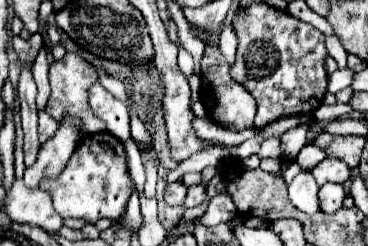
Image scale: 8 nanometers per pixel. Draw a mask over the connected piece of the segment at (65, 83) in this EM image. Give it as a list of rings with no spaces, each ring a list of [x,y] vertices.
[[[66,53],[62,61],[54,61],[54,65],[50,67],[50,99],[46,105],[46,113],[50,113],[50,117],[54,117],[56,121],[64,121],[66,117],[78,117],[80,125],[86,133],[98,133],[98,131],[106,131],[106,125],[96,119],[96,115],[92,113],[90,105],[88,105],[88,97],[90,97],[90,87],[98,81],[98,73],[96,69],[84,61],[80,55],[76,53]]]

